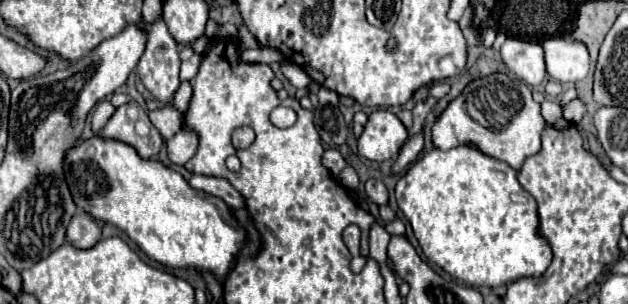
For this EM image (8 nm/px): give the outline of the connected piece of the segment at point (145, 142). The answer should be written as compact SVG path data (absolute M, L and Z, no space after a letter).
M122 105L110 117L106 127L100 131L102 139L116 139L126 145L132 145L142 159L152 159L160 147L162 137L158 129L150 123L146 111L138 111L136 119L130 119L130 105Z

